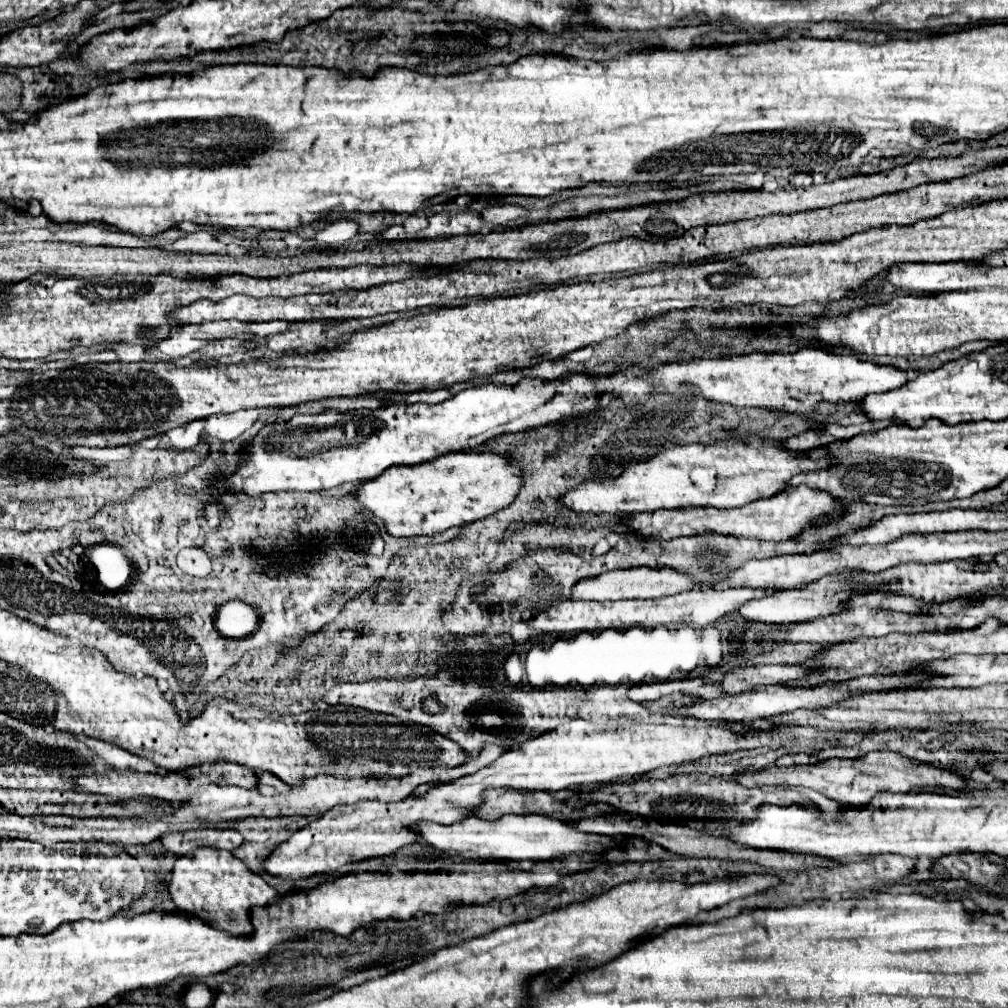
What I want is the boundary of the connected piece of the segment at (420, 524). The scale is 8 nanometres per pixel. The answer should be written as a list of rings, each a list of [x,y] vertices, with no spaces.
[[[448,453],[434,461],[426,461],[420,465],[404,467],[396,465],[384,471],[380,477],[362,481],[352,489],[352,497],[362,503],[368,511],[372,511],[386,527],[392,537],[416,537],[416,535],[436,535],[444,533],[450,527],[464,527],[468,523],[480,521],[498,509],[512,503],[522,485],[522,469],[514,463],[504,461],[504,457],[496,453]]]

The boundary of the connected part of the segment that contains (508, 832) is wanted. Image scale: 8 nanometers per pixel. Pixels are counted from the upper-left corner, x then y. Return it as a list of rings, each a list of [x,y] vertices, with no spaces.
[[[504,815],[496,821],[478,819],[478,817],[466,817],[452,825],[440,825],[432,821],[422,821],[420,839],[426,841],[430,847],[448,853],[452,857],[462,857],[464,853],[472,853],[480,859],[530,859],[530,861],[544,861],[544,859],[558,859],[568,853],[582,853],[586,849],[590,851],[602,851],[608,845],[620,845],[622,839],[612,839],[606,835],[596,833],[582,833],[576,829],[566,827],[560,819],[550,819],[542,815]]]

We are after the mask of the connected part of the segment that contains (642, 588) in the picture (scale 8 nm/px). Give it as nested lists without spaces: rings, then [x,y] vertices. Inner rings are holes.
[[[634,567],[626,571],[608,571],[600,577],[586,577],[584,581],[578,581],[578,585],[572,585],[570,599],[574,601],[618,601],[618,599],[658,599],[676,595],[688,589],[694,589],[696,583],[690,575],[674,571],[672,567],[652,569],[652,567]]]

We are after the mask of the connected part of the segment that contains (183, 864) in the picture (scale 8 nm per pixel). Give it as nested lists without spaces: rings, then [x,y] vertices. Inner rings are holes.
[[[204,847],[194,857],[176,857],[174,869],[170,871],[168,891],[176,907],[184,913],[196,913],[200,917],[218,923],[220,929],[226,929],[234,935],[250,933],[250,909],[254,905],[268,905],[278,899],[274,887],[270,887],[260,873],[254,873],[246,863],[234,857],[230,851]]]

